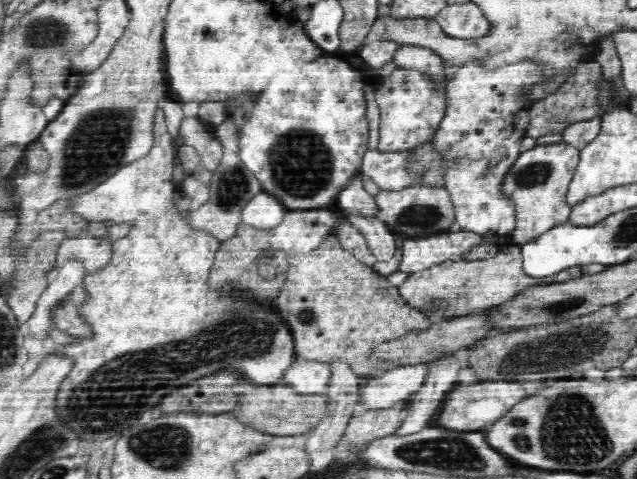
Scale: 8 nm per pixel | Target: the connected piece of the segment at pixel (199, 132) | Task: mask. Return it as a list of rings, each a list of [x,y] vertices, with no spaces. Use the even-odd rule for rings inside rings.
[[[184,118],[178,131],[181,142],[196,151],[196,155],[207,170],[215,172],[224,155],[224,147],[215,134],[205,130],[200,118]]]

